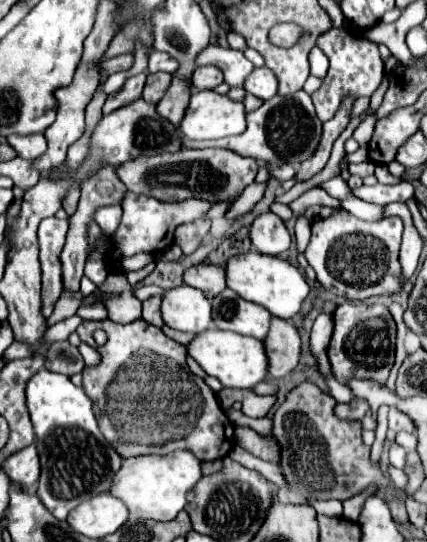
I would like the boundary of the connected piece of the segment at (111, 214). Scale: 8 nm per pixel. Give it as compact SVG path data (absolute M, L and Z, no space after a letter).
M106 205L106 207L96 209L94 221L100 225L106 237L112 237L116 233L116 227L120 225L120 215L122 215L120 205Z

